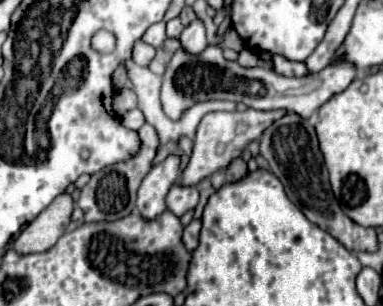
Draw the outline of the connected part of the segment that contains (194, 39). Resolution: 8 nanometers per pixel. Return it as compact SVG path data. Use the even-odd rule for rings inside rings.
M195 19L189 27L183 29L179 41L181 41L183 51L189 53L189 55L197 55L209 45L207 39L205 39L205 27L203 27L203 23L199 19Z

